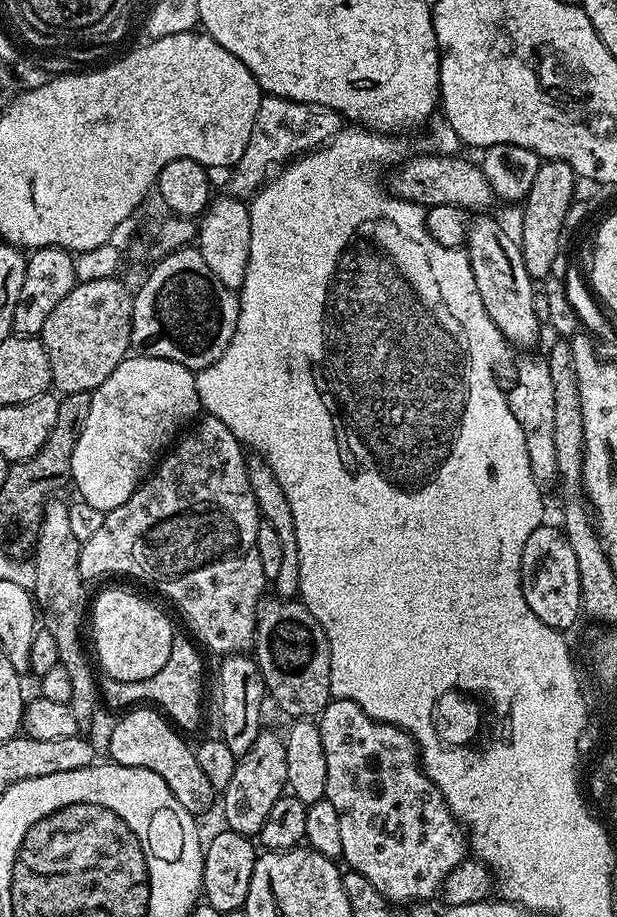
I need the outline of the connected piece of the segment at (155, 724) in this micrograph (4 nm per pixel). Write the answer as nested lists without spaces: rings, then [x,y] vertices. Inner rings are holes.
[[[136,706],[121,716],[124,717],[113,726],[108,736],[107,759],[122,766],[154,770],[154,774],[170,786],[170,794],[174,794],[174,798],[178,798],[178,802],[182,802],[193,816],[200,818],[203,812],[210,811],[212,803],[215,800],[217,803],[218,790],[210,786],[206,774],[202,774],[193,745],[188,745],[183,740],[185,737],[155,707]]]

